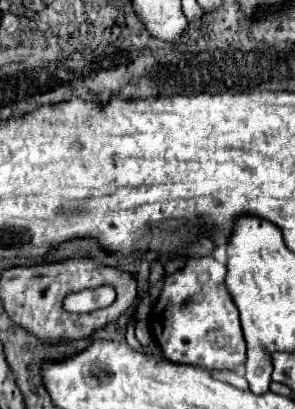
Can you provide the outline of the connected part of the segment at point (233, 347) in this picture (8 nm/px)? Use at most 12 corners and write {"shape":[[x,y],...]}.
{"shape":[[192,257],[164,277],[158,347],[208,371],[246,361],[226,267]]}

